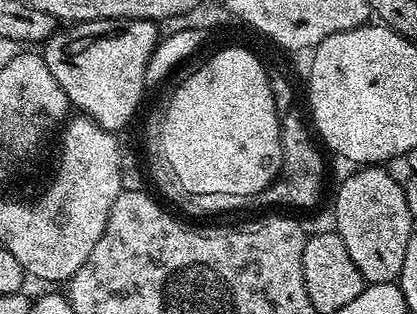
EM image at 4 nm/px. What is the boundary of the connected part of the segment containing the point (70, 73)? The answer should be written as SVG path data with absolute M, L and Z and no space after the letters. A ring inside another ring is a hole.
M95 19L89 23L65 26L65 31L64 28L57 30L56 34L43 44L42 54L46 69L50 69L54 81L62 85L62 93L79 114L88 116L97 127L120 133L135 117L136 110L144 99L147 63L158 42L156 27L157 24L150 19Z

